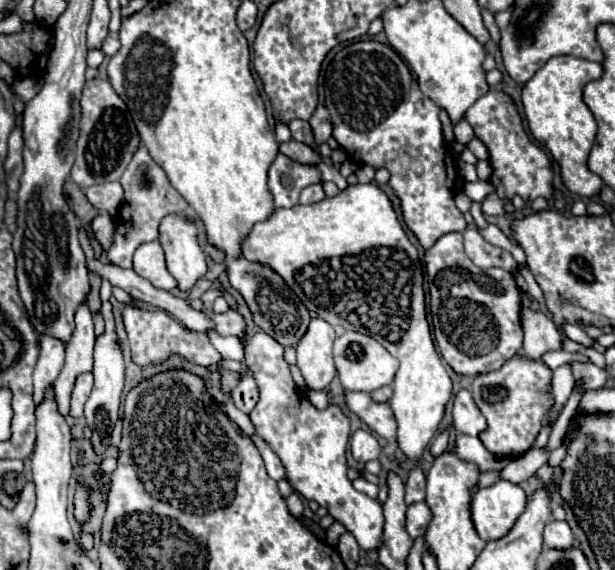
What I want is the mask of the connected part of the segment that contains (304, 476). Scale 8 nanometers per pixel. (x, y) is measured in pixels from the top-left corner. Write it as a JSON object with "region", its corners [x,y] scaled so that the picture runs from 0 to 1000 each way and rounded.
{"region":[[[415,581],[402,591],[398,640],[415,661],[424,689],[424,700],[405,725],[405,735],[415,746],[415,760],[457,805],[473,854],[496,875],[512,875],[528,889],[541,911],[561,921],[587,963],[613,963],[620,956],[623,925],[620,882],[577,861],[564,837],[561,788],[567,774],[567,735],[545,711],[519,721],[489,686],[483,686],[470,640],[460,630],[460,609],[431,581]]]}

